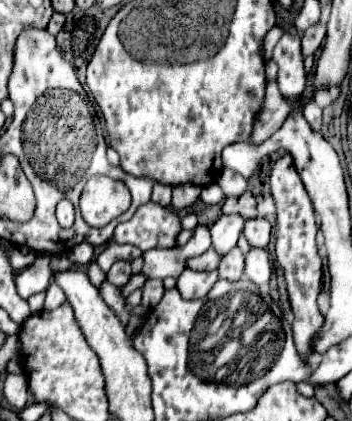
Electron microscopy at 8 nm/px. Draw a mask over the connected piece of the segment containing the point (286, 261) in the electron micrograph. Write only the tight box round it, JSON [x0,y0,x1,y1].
[271,154,323,356]

